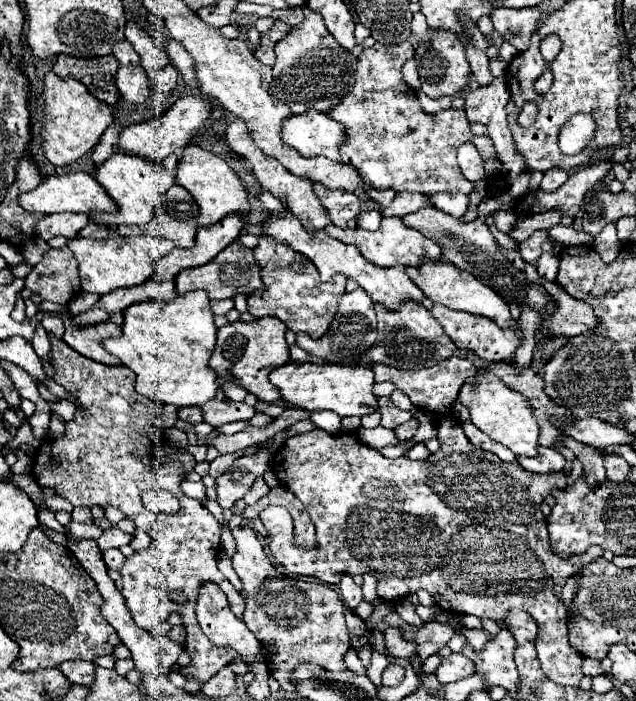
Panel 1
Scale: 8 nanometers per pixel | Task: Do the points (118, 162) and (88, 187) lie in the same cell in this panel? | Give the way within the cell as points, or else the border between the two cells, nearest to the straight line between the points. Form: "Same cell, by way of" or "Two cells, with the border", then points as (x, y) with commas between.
Two cells, with the border (89, 215), (94, 212), (113, 214), (118, 213), (119, 210), (117, 202), (112, 200), (112, 197), (99, 185), (94, 176)

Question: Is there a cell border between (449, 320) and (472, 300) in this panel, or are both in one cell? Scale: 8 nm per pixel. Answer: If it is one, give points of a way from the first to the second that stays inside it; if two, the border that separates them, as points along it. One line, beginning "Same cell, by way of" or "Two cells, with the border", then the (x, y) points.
Two cells, with the border (435, 304), (445, 305), (450, 310), (482, 315), (496, 322), (503, 329), (512, 329), (518, 326)

